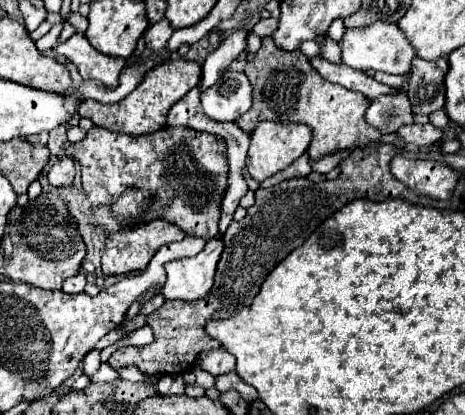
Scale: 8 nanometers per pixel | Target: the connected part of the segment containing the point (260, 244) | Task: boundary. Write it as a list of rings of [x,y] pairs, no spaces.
[[[372,144],[364,148],[352,150],[352,154],[342,160],[340,176],[336,180],[310,182],[308,178],[290,178],[272,188],[258,188],[256,202],[248,208],[244,220],[232,220],[228,230],[222,234],[224,252],[220,256],[220,280],[212,288],[206,300],[198,302],[182,302],[172,300],[164,302],[156,312],[152,312],[146,320],[152,326],[156,340],[150,346],[136,348],[126,346],[116,350],[108,364],[116,370],[126,366],[140,368],[146,376],[158,374],[182,374],[190,366],[194,366],[196,356],[214,348],[220,348],[218,340],[212,340],[204,332],[204,324],[210,318],[230,318],[238,310],[252,304],[266,276],[294,250],[298,248],[316,226],[320,226],[328,216],[338,212],[344,204],[356,198],[370,198],[374,202],[382,202],[388,198],[404,198],[416,204],[416,194],[412,194],[406,186],[402,186],[388,168],[392,156],[398,154],[394,144]]]

